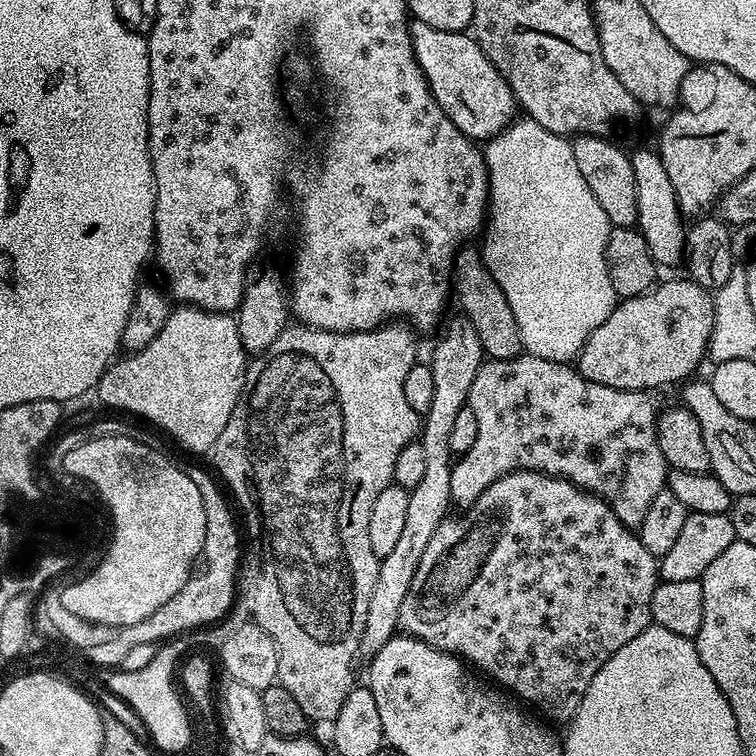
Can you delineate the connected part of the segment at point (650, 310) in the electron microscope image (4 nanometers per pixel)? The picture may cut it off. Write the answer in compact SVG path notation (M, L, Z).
M683 279L660 282L640 296L621 299L580 351L580 373L590 382L635 392L687 381L708 356L714 302L709 289Z

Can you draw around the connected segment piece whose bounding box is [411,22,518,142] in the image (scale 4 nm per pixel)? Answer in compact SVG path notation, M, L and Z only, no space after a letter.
M419 22L413 23L411 29L418 66L423 70L438 106L464 136L473 142L487 142L512 123L518 112L516 96L506 78L498 74L494 62L486 58L480 43L467 31L434 30Z

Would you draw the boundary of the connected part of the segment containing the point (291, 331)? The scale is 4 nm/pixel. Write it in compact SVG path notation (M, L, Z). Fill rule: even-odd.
M381 326L370 332L323 332L321 328L292 327L285 327L276 341L249 363L244 374L244 389L240 400L234 406L234 414L230 414L230 422L226 422L226 430L218 434L210 459L216 463L215 475L228 483L227 491L230 496L232 491L233 496L231 499L240 503L240 510L244 514L242 524L246 529L246 547L242 552L239 571L244 574L252 572L250 576L243 575L239 579L238 592L241 597L244 595L243 603L251 619L259 628L266 630L266 634L270 634L278 650L276 679L282 687L290 690L290 694L294 694L294 702L300 704L300 709L309 721L331 722L336 719L338 710L342 710L342 702L346 702L346 694L350 694L354 686L352 663L358 660L362 630L366 626L366 614L370 610L370 598L374 594L374 582L378 582L381 557L376 556L370 547L370 510L374 507L374 498L382 494L385 486L393 483L394 461L402 446L413 443L422 428L421 417L410 410L410 405L406 403L406 394L402 391L406 374L410 374L410 366L418 363L417 337L407 327L396 328L400 326Z

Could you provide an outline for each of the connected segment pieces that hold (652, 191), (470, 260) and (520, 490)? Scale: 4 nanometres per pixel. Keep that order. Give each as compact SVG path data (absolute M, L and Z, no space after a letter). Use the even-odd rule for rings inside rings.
M640 148L636 153L633 151L630 157L634 185L637 187L637 221L642 238L646 238L646 246L650 246L650 254L656 259L657 265L676 264L679 260L681 263L686 256L686 217L678 206L674 185L670 183L670 174L666 174L659 151Z
M472 246L461 247L454 261L454 296L460 299L459 311L468 319L470 326L474 326L474 334L478 334L478 342L487 359L509 360L521 355L524 343L518 334L514 310L510 310L510 302L506 302L502 286L494 282L490 270L484 265L481 249L468 247Z
M544 472L506 474L502 478L498 478L498 482L486 486L486 490L482 490L482 494L478 494L474 503L467 505L461 512L464 512L461 516L449 515L438 526L438 530L434 530L434 538L430 538L430 543L426 546L426 554L422 554L422 558L418 562L418 574L414 574L414 582L410 582L410 590L406 590L406 598L402 601L399 631L409 636L416 636L422 642L426 642L438 650L460 657L473 669L483 673L485 677L493 676L497 680L495 683L501 689L509 688L514 695L521 696L528 704L533 704L537 708L535 711L541 717L549 716L549 718L544 717L549 721L571 721L572 717L576 715L578 706L582 702L594 674L598 674L600 667L615 652L622 650L622 646L626 646L626 642L630 642L630 638L638 638L638 634L642 634L642 630L646 630L652 623L650 598L654 598L654 590L658 583L656 564L660 564L659 579L663 582L699 580L703 576L706 566L710 566L710 562L714 562L714 558L719 558L725 552L726 546L730 546L737 539L731 515L689 512L673 548L666 550L666 554L657 560L657 557L650 554L650 550L646 550L646 546L642 546L639 535L629 525L620 521L618 514L614 514L612 507L601 496L595 496L594 493L579 488L577 484L572 484L569 480L563 480L561 476L548 476Z

